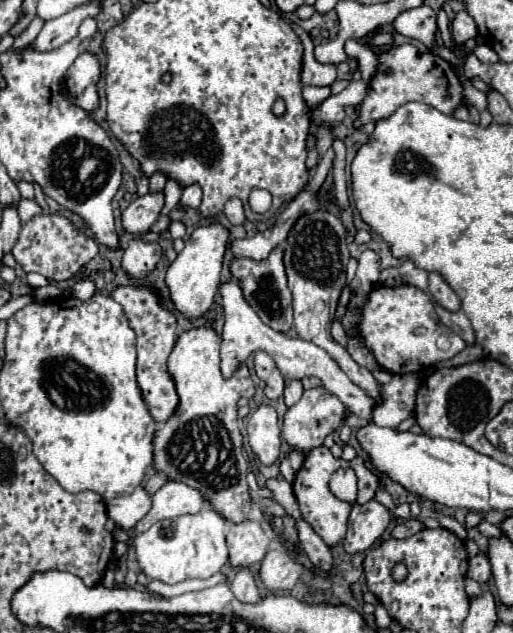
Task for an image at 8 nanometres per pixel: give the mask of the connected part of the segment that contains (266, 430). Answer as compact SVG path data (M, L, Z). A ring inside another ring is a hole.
M259 406L249 414L247 424L249 446L261 464L271 466L281 454L281 428L277 424L277 412L271 406Z

